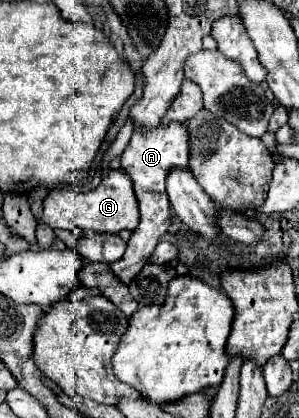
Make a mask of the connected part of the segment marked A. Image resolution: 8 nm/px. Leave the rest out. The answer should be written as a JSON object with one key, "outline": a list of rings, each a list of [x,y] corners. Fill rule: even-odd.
{"outline":[[[171,122],[169,126],[159,126],[155,130],[133,132],[131,142],[121,154],[121,170],[129,174],[133,182],[133,190],[141,210],[141,222],[133,230],[133,236],[129,238],[123,258],[109,266],[115,278],[119,278],[119,282],[129,284],[141,272],[141,268],[147,264],[149,256],[153,254],[159,238],[167,232],[167,226],[171,220],[171,208],[169,208],[169,198],[165,192],[165,178],[173,166],[187,168],[187,160],[189,160],[189,136],[181,122]]]}

